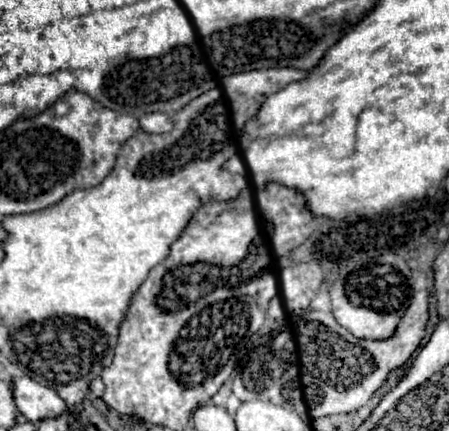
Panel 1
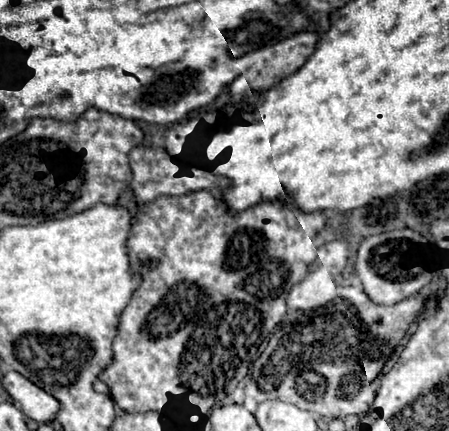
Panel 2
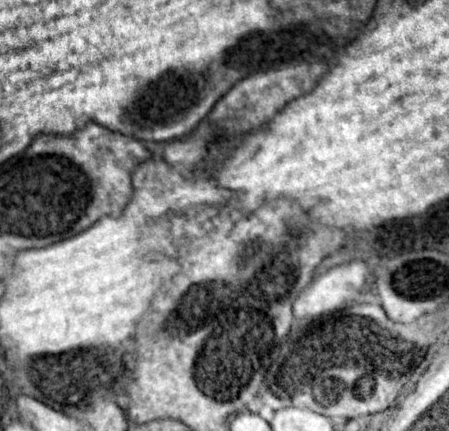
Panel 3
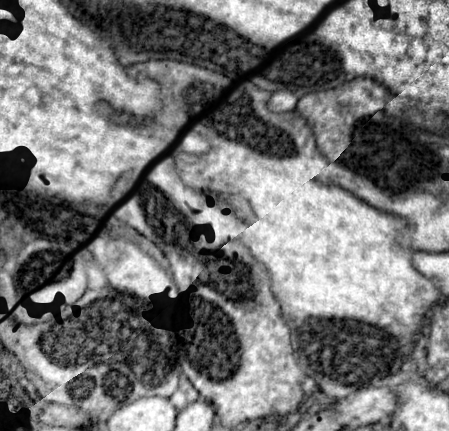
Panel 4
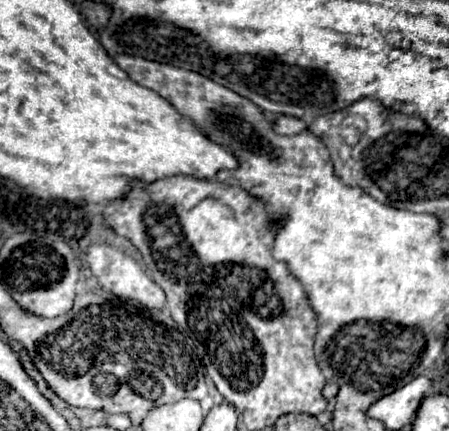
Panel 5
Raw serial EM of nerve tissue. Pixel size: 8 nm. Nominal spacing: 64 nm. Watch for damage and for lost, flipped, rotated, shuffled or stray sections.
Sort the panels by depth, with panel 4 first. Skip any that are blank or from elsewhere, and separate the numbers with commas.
4, 1, 5, 3, 2

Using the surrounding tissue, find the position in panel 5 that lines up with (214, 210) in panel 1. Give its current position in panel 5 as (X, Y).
(232, 206)

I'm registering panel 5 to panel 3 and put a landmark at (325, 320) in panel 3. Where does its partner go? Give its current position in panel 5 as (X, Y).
(134, 306)

